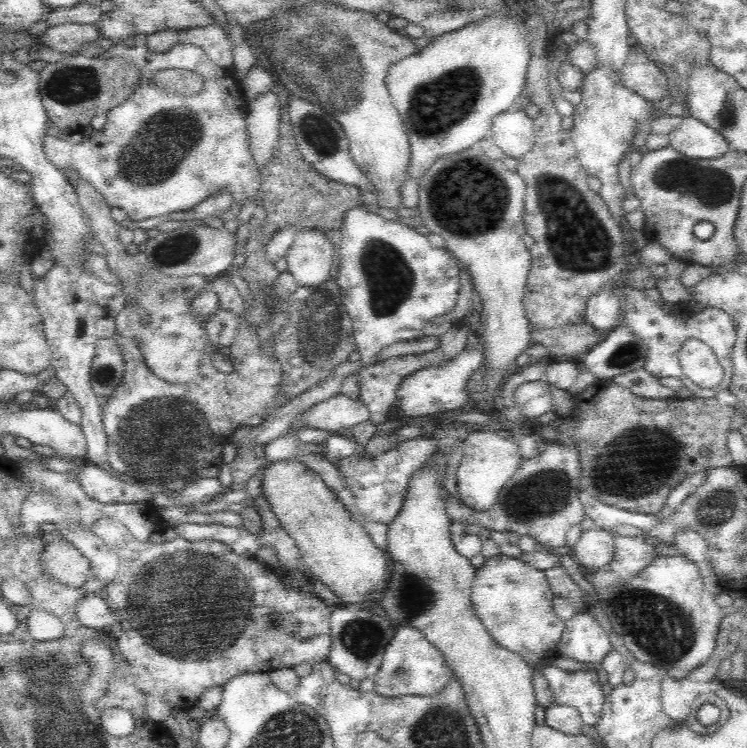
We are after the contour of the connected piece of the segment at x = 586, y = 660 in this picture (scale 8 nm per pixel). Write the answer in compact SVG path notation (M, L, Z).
M592 610L576 614L564 622L564 632L554 656L574 658L580 664L602 664L614 652L614 640L596 622Z

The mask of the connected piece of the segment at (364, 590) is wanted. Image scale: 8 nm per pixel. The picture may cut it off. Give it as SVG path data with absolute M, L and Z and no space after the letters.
M276 460L268 462L268 468L262 468L262 472L264 496L280 526L296 542L306 574L312 574L326 584L326 588L342 600L342 606L346 604L356 606L358 610L368 610L368 604L374 602L390 576L388 554L374 546L366 528L356 522L338 494L304 462Z

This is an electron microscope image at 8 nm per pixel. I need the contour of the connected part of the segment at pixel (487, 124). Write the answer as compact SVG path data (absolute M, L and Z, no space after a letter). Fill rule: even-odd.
M494 14L484 22L468 24L456 32L442 34L434 38L434 42L430 42L418 54L412 54L396 62L388 72L386 88L390 92L394 110L400 114L404 128L408 130L410 136L412 162L408 178L414 176L418 180L440 158L448 158L452 154L462 154L464 150L478 148L478 142L490 138L494 118L518 106L518 100L524 94L530 58L532 48L528 44L526 34L518 28L518 20L508 14Z

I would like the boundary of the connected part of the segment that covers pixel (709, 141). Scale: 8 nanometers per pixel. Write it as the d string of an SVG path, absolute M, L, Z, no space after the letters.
M684 116L684 122L670 134L670 146L682 152L686 158L720 158L730 150L724 134L708 128L692 116Z

